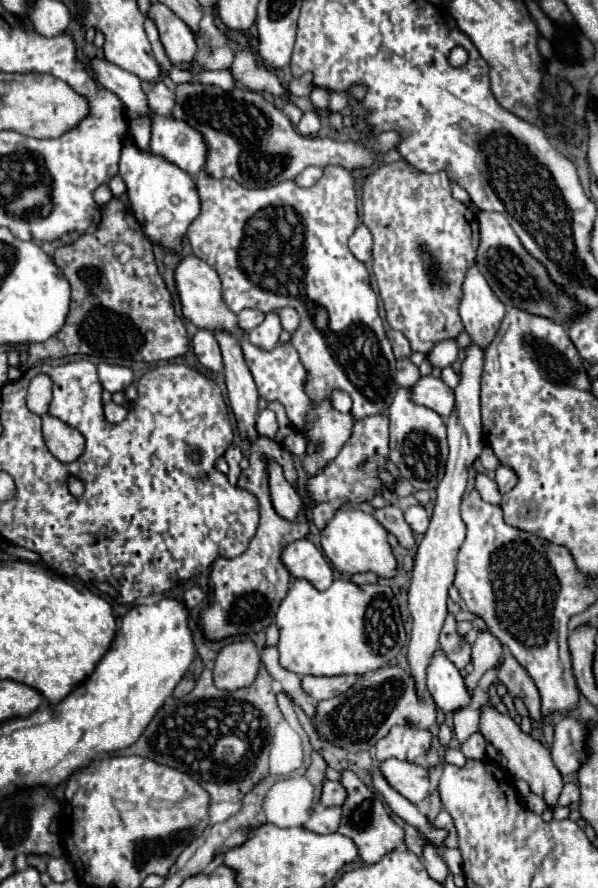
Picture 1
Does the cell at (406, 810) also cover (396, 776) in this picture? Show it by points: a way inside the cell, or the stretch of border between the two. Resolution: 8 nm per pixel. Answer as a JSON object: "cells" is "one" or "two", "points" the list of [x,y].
{"cells":"two","points":[[376,765],[393,790],[407,798],[409,802],[420,806]]}

